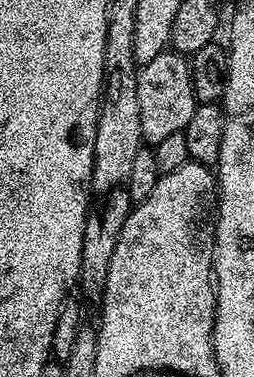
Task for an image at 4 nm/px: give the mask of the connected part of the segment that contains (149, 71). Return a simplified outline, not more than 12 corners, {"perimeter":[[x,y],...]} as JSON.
{"perimeter":[[166,49],[137,72],[146,144],[184,131],[197,98],[189,61]]}

